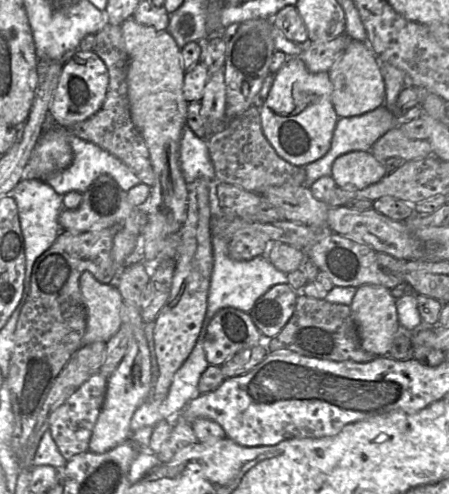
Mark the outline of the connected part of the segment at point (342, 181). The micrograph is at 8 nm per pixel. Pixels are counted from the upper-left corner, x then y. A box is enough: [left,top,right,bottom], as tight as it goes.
[332,151,387,190]

